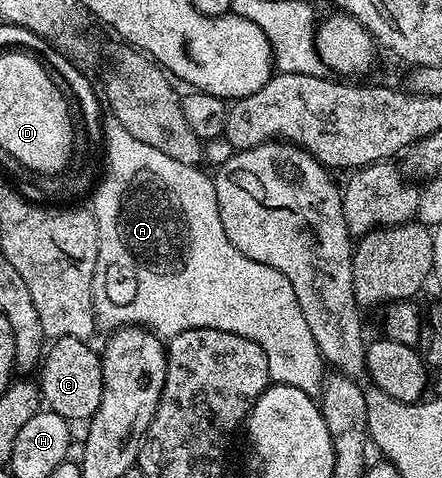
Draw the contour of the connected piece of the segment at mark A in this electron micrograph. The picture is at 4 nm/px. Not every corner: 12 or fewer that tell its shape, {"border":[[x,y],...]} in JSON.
{"border":[[109,118],[96,322],[238,333],[319,396],[294,285],[226,235],[211,174]]}

